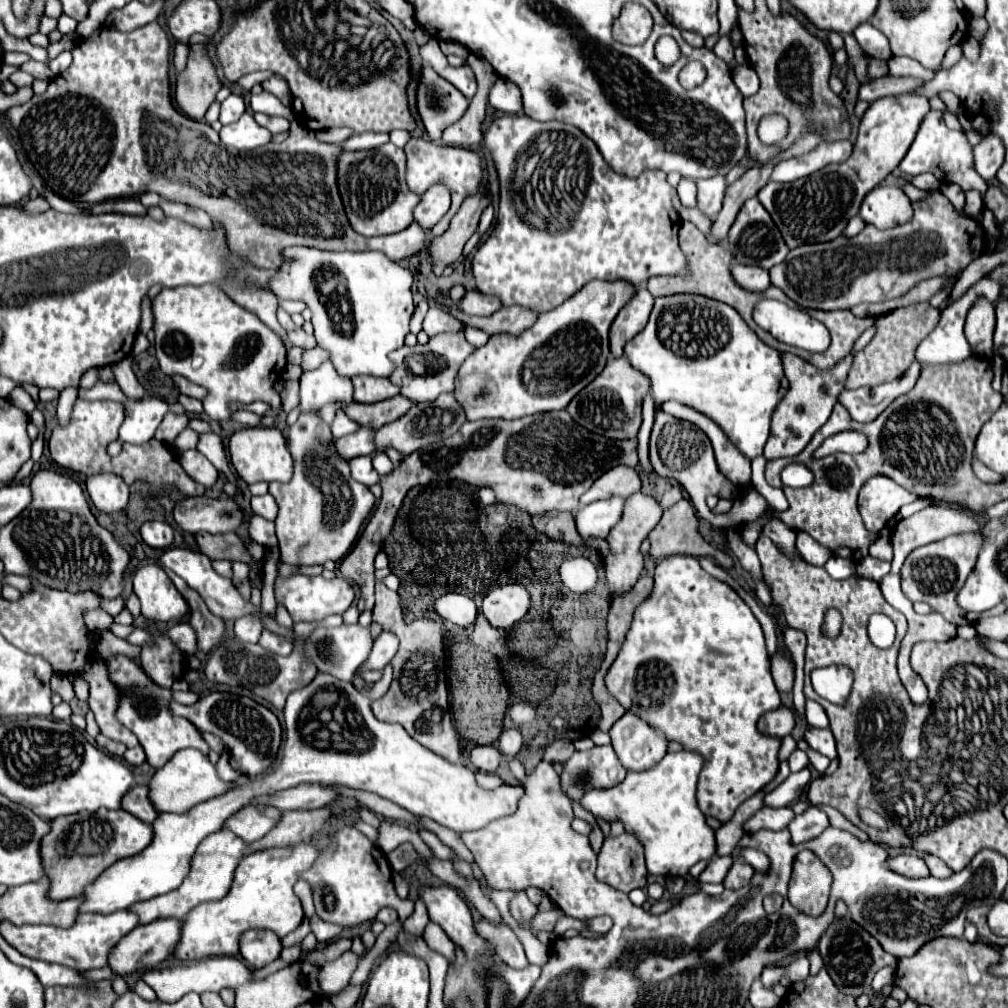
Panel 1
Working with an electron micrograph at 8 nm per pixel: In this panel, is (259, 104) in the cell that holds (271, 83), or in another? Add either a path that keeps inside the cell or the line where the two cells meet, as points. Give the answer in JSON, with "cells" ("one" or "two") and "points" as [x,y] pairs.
{"cells":"two","points":[[264,91],[271,92],[272,94],[274,94],[274,96],[277,96],[286,106],[291,107]]}

